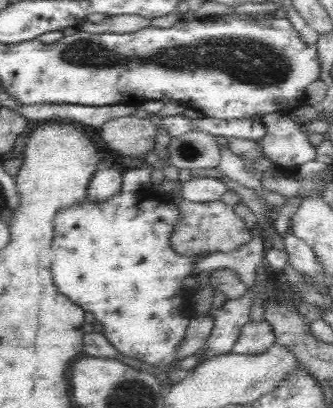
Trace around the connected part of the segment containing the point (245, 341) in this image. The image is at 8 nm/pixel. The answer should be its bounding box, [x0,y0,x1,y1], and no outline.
[232,320,275,354]

